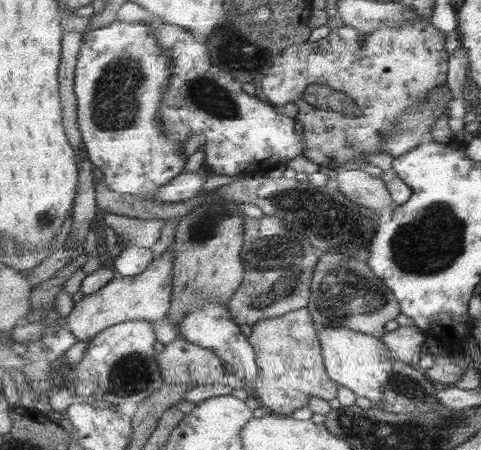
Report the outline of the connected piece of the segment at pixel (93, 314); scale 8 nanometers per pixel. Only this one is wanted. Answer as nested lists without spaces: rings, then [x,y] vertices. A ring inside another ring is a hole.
[[[167,250],[147,268],[135,276],[118,275],[95,294],[85,295],[77,301],[67,316],[67,329],[87,345],[99,333],[115,324],[131,320],[162,320],[168,316],[174,294],[175,252]]]

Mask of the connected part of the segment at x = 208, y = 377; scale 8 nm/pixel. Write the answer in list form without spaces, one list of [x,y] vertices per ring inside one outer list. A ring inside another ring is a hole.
[[[177,338],[166,344],[165,350],[158,354],[158,361],[162,368],[162,375],[166,383],[191,382],[194,386],[210,384],[226,384],[233,388],[245,388],[247,383],[239,376],[228,371],[221,357],[211,349],[203,348],[187,339]]]

